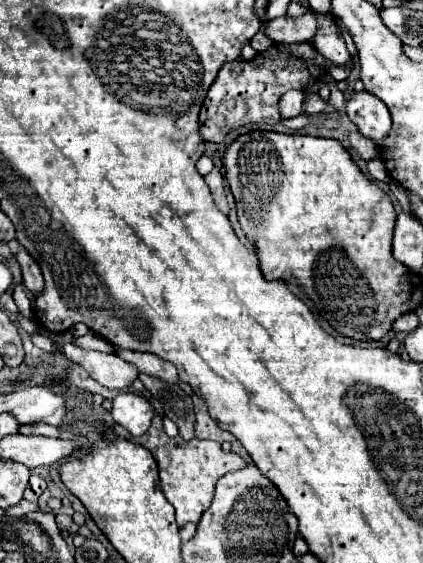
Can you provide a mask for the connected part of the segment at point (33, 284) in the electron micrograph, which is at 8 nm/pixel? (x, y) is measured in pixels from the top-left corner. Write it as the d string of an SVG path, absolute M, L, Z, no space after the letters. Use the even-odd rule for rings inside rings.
M22 248L18 254L16 254L16 260L22 268L22 278L24 278L24 286L34 292L34 294L40 294L42 288L44 288L44 280L42 280L42 272L36 264L36 260L32 260L32 256Z

